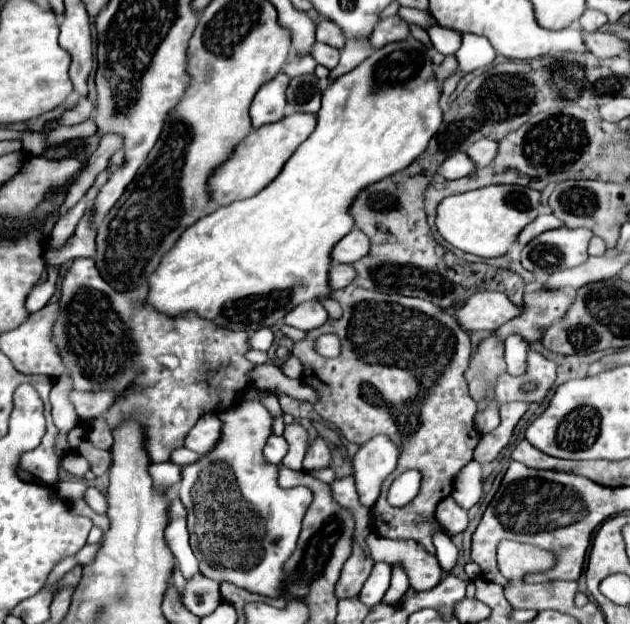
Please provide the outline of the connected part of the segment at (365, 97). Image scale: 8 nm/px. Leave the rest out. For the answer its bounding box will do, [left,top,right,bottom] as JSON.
[147,37,441,331]

